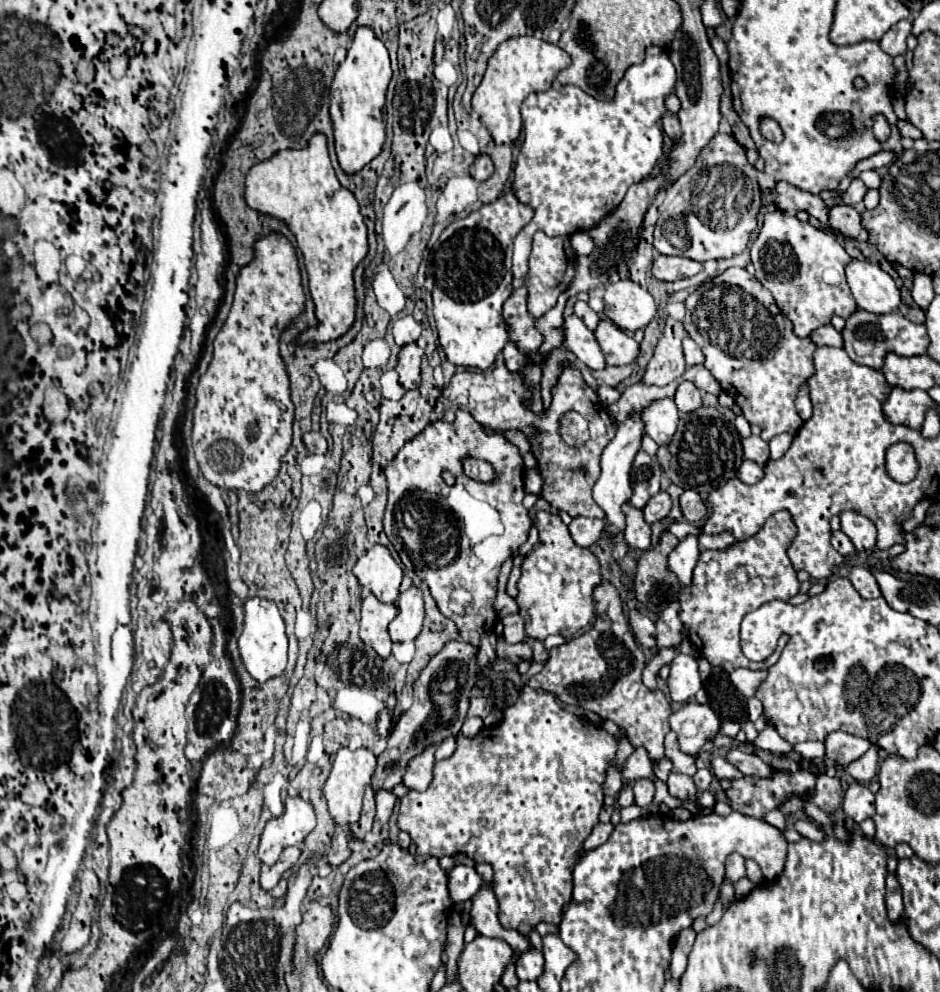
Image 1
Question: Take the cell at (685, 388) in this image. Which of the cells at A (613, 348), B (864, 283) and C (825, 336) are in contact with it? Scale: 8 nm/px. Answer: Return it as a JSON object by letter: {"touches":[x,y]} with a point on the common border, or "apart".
{"A":"apart","B":"apart","C":"apart"}

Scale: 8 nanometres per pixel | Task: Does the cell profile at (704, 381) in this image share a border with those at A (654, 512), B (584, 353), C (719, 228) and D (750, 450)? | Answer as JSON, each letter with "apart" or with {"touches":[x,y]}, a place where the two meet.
{"A":"apart","B":"apart","C":"apart","D":"apart"}

